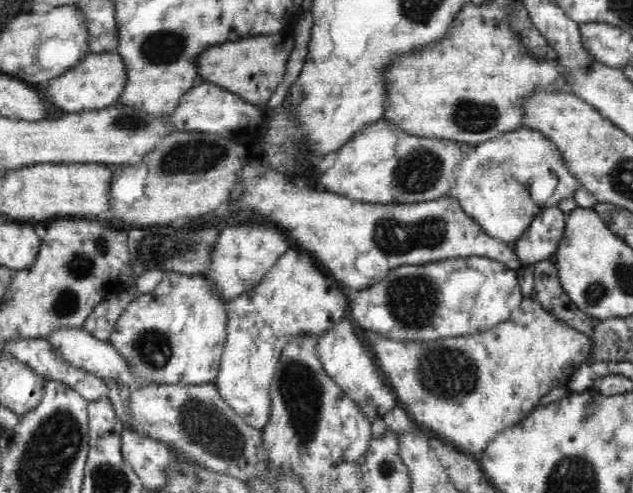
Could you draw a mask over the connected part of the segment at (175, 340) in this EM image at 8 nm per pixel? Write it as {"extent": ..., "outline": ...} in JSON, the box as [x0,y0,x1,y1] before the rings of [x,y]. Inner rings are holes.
{"extent":[108,273,229,384],"outline":[[[167,273],[153,291],[129,303],[108,342],[147,384],[214,383],[228,337],[229,302],[219,298],[213,284],[203,275]]]}

